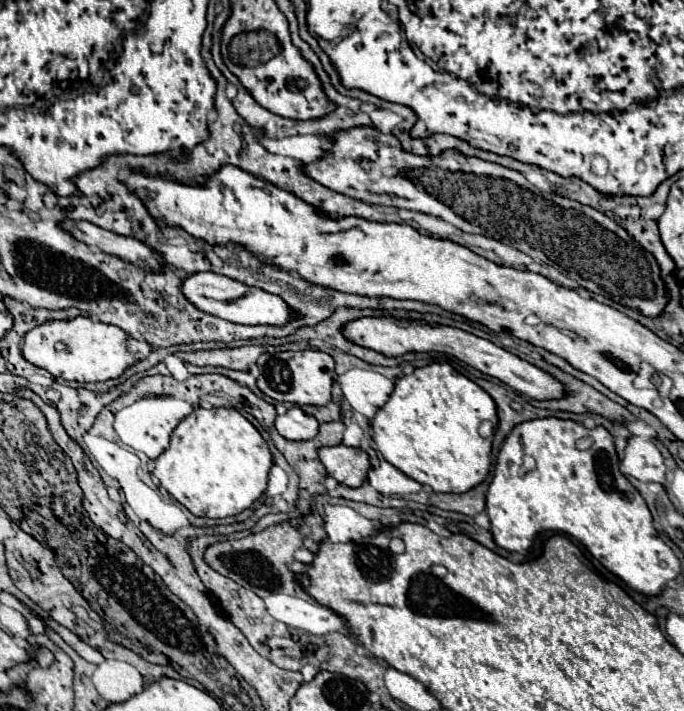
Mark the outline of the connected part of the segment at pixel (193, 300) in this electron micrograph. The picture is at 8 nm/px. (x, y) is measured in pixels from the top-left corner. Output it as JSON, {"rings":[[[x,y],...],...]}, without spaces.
{"rings":[[[193,273],[181,283],[181,293],[197,309],[243,325],[285,325],[291,319],[289,307],[277,295],[269,295],[257,287],[247,287],[235,279],[229,279],[219,273]]]}

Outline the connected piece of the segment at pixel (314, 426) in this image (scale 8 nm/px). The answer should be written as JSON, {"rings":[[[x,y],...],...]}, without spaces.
{"rings":[[[299,407],[287,409],[283,415],[277,415],[275,429],[291,441],[307,441],[313,439],[319,431],[319,423],[313,415],[303,413]]]}

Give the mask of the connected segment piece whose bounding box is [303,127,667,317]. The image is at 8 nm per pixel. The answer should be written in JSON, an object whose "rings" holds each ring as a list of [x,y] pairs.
{"rings":[[[351,127],[335,131],[333,135],[329,135],[329,143],[331,149],[327,149],[319,161],[303,165],[303,171],[317,183],[337,193],[367,203],[437,215],[461,231],[495,237],[497,241],[533,257],[537,263],[555,265],[561,273],[577,281],[587,291],[609,297],[625,307],[639,309],[647,317],[659,315],[667,303],[667,291],[659,277],[659,265],[655,257],[647,253],[621,225],[593,207],[581,205],[561,195],[539,191],[517,171],[475,157],[465,157],[455,149],[447,149],[437,157],[411,155],[401,149],[393,133],[381,133],[375,127]]]}

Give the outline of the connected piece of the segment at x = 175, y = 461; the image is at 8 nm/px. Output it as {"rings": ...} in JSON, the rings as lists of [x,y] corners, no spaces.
{"rings":[[[195,407],[175,427],[175,431],[171,435],[171,445],[155,459],[153,475],[193,515],[219,519],[219,517],[229,517],[229,515],[241,513],[243,509],[251,507],[263,495],[263,491],[267,489],[267,473],[269,473],[271,465],[273,465],[273,459],[271,459],[265,439],[237,409]]]}

